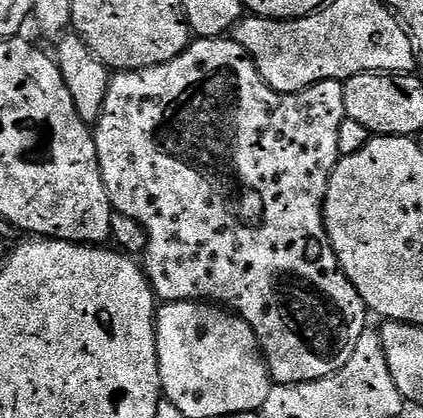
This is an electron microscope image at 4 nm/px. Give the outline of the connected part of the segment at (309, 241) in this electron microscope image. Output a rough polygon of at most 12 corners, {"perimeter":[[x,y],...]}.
{"perimeter":[[234,39],[124,69],[93,129],[163,303],[276,385],[369,328],[324,217],[343,81]]}

